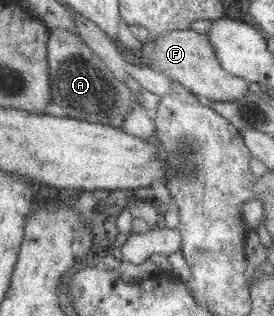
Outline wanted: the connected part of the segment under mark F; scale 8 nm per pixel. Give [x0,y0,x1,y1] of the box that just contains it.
[134,29,253,101]

